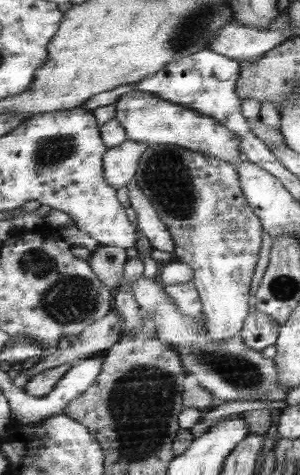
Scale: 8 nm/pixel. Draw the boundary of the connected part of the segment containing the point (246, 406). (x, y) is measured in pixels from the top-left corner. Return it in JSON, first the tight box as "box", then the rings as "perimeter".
{"box":[190,400,264,439],"perimeter":[[[233,400],[233,402],[218,401],[212,408],[204,413],[199,424],[191,428],[190,433],[196,439],[209,432],[218,422],[225,421],[227,417],[241,415],[251,411],[262,410],[264,402],[260,400]]]}

